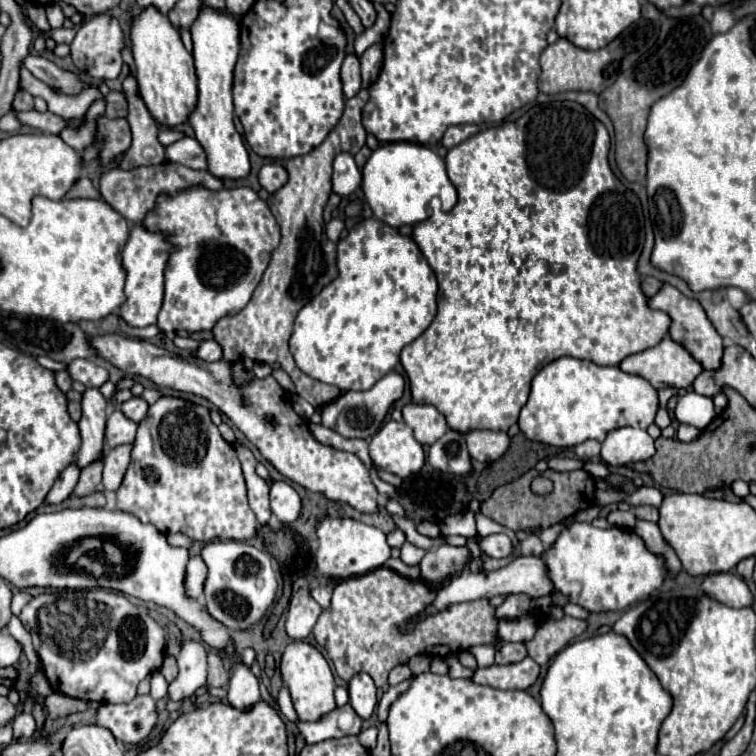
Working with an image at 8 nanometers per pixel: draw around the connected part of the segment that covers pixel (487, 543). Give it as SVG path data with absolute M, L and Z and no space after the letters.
M495 533L495 535L487 535L481 537L477 541L479 549L489 555L489 557L495 557L495 559L503 559L503 557L509 557L513 553L513 545L511 545L511 539L505 535L505 533Z

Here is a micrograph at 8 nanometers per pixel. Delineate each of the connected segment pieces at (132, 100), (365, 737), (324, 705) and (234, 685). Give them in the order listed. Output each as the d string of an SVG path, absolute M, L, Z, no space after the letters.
M127 75L123 81L123 93L129 103L127 121L133 131L133 145L129 151L125 151L121 167L123 169L135 169L141 165L157 165L165 161L163 145L157 139L159 127L151 113L147 111L143 97L139 95L139 83L135 75Z
M371 727L371 729L365 729L359 733L359 741L365 749L373 749L377 745L377 727Z
M293 641L281 659L281 675L283 683L291 691L291 699L295 705L295 711L301 721L317 721L321 715L327 715L329 711L337 709L333 691L335 691L335 679L329 669L327 659L309 643L305 641Z
M235 659L235 667L229 679L229 703L237 709L247 709L259 701L259 683L251 669L243 667L239 659Z

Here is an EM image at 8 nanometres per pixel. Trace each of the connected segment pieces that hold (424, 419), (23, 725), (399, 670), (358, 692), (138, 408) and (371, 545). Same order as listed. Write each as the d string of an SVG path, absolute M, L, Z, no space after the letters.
M405 405L403 421L415 431L415 439L423 445L433 445L449 429L445 417L433 405Z
M23 711L23 713L19 713L19 715L15 717L13 737L15 737L15 739L29 739L29 737L33 737L35 729L37 729L37 723L35 723L33 715Z
M397 665L391 673L389 673L389 685L397 685L397 683L401 683L405 677L411 677L413 673L409 671L409 667L407 665Z
M367 673L355 675L349 683L349 703L361 719L369 719L377 707L377 687Z
M133 397L133 399L129 399L129 401L121 403L121 405L117 405L117 409L121 409L123 415L129 417L131 421L135 421L135 423L139 423L139 421L145 417L147 407L149 407L147 401L141 399L141 397Z
M325 517L317 525L317 535L319 535L319 549L315 555L317 569L323 577L333 579L333 581L343 581L343 579L359 577L369 571L375 571L375 569L383 567L387 563L387 559L391 557L391 547L387 545L385 533L381 529L365 525L361 521Z

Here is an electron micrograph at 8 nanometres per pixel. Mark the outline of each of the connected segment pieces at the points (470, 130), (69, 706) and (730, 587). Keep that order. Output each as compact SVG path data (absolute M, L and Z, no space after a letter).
M451 125L443 135L443 145L447 149L451 149L451 147L459 145L461 141L469 139L471 135L475 135L477 131L479 131L479 125Z
M53 693L45 699L47 703L47 709L49 709L49 715L53 719L57 717L67 717L71 713L77 713L77 711L85 711L87 709L87 703L81 701L81 699L73 699L73 697L67 697L63 693Z
M733 573L707 575L705 581L701 583L701 589L709 597L713 597L729 607L753 607L753 603L755 603L755 597L753 597L749 585Z

